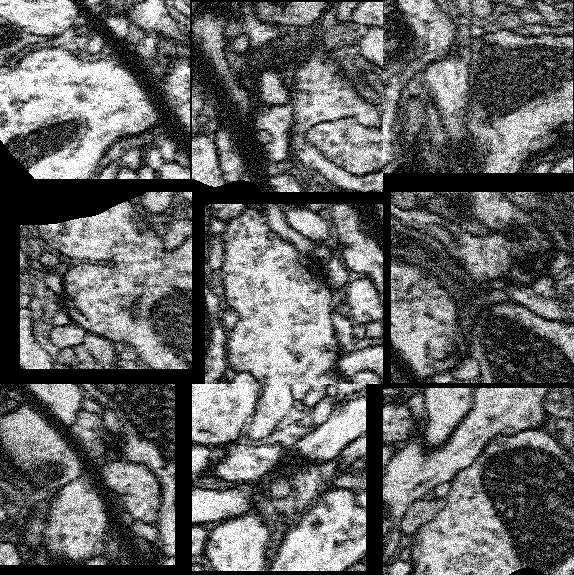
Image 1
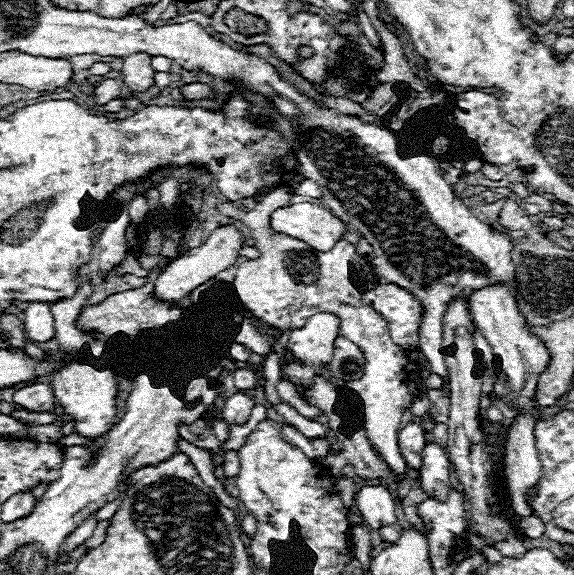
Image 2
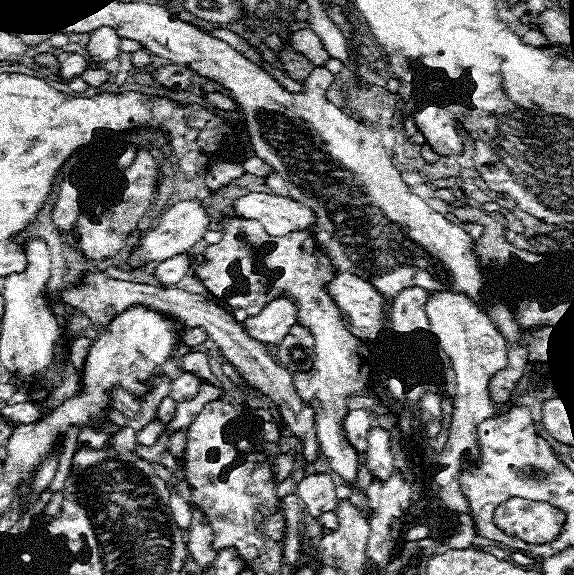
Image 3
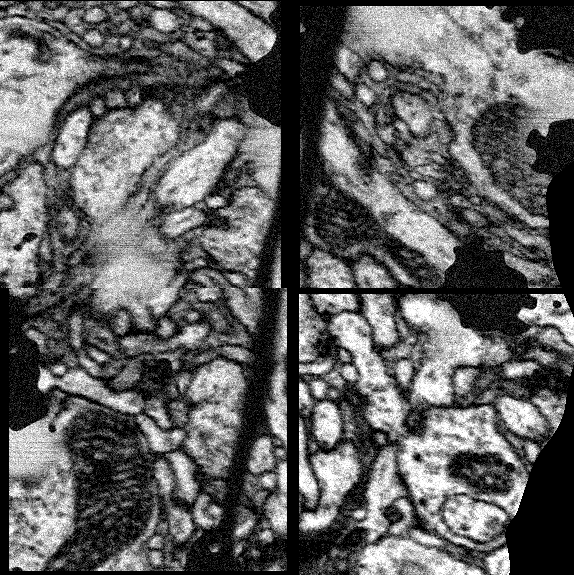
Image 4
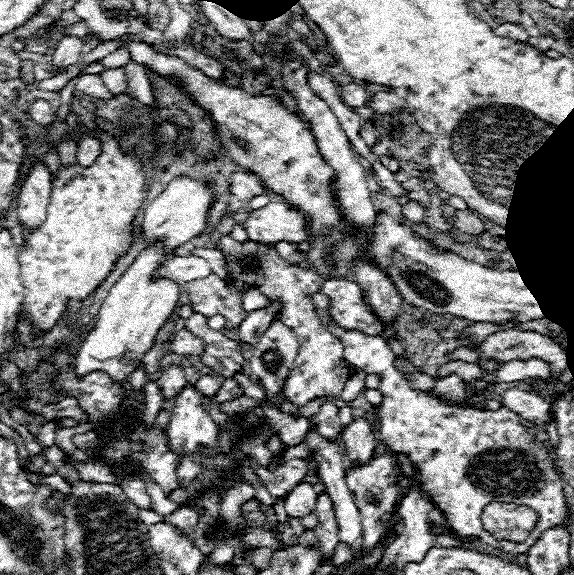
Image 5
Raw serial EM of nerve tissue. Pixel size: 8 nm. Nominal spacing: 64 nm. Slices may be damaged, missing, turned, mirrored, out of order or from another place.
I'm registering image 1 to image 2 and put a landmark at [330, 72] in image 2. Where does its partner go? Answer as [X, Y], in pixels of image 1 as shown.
[501, 255]

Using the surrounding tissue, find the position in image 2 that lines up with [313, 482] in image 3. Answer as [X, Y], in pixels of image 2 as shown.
[370, 492]

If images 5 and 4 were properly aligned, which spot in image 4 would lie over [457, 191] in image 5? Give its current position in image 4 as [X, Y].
[472, 184]

